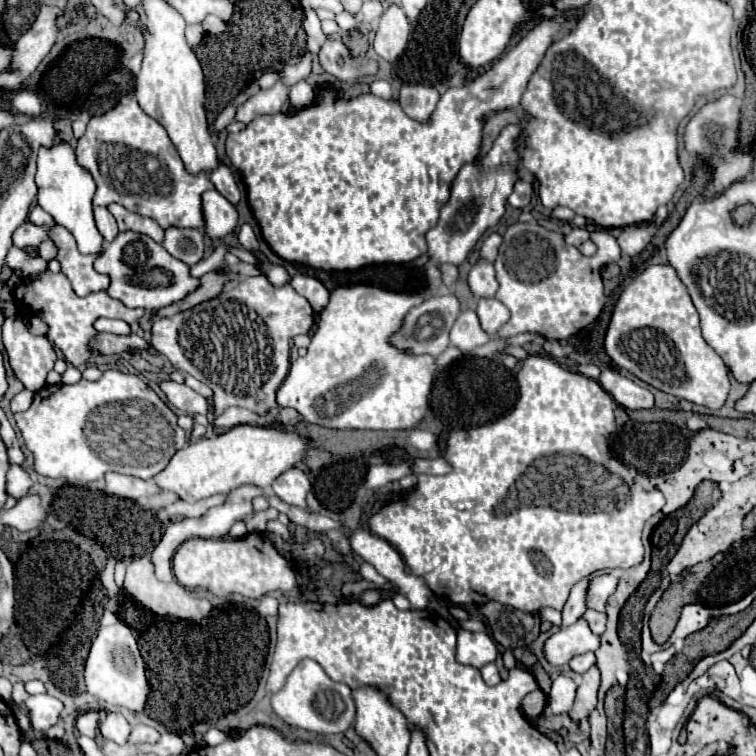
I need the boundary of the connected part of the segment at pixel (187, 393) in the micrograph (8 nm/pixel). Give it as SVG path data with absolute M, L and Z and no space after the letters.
M166 379L166 381L160 381L158 385L166 393L168 401L172 405L176 405L180 411L184 411L186 415L192 415L192 413L208 415L210 413L210 403L202 395L198 395L190 387L186 387L184 383L174 383L172 379Z

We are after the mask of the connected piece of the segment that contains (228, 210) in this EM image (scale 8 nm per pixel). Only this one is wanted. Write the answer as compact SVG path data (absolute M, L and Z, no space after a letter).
M214 189L202 195L202 213L204 213L204 233L214 241L224 239L228 233L234 231L238 223L236 207Z

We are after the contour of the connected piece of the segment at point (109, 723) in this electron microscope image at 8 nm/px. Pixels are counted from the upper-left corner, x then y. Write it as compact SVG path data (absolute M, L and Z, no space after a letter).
M106 713L100 721L100 735L108 741L124 745L130 735L130 723L122 713Z

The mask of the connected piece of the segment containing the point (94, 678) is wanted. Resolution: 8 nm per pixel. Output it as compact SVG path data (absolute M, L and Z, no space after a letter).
M114 623L110 627L102 627L90 647L86 667L84 667L86 691L100 701L128 709L130 713L142 713L146 707L146 697L150 691L146 679L146 665L140 655L136 637L126 623Z

